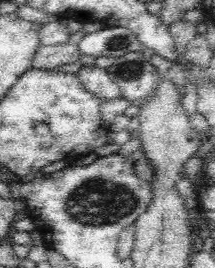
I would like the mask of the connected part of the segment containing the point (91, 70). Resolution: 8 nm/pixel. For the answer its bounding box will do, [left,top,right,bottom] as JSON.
[76,59,122,100]

